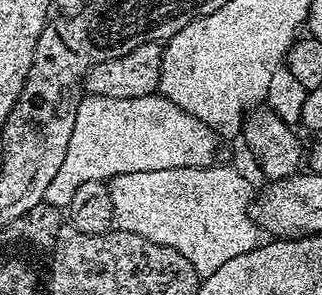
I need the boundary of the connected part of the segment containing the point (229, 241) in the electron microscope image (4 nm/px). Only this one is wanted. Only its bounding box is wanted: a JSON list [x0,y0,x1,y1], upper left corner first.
[108,163,260,279]

